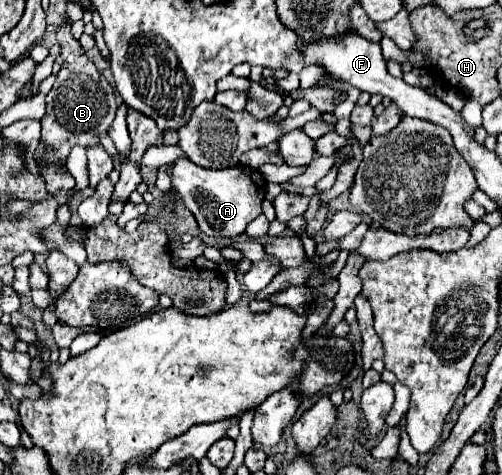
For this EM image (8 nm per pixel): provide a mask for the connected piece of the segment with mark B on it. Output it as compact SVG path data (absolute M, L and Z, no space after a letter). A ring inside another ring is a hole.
M70 21L56 31L60 53L64 57L64 65L56 75L54 87L46 95L46 113L40 119L42 123L42 143L46 145L46 153L40 163L48 167L62 167L72 151L72 147L94 147L100 145L102 133L108 133L110 123L116 117L116 97L108 79L96 69L96 65L88 59L80 41L70 33Z

